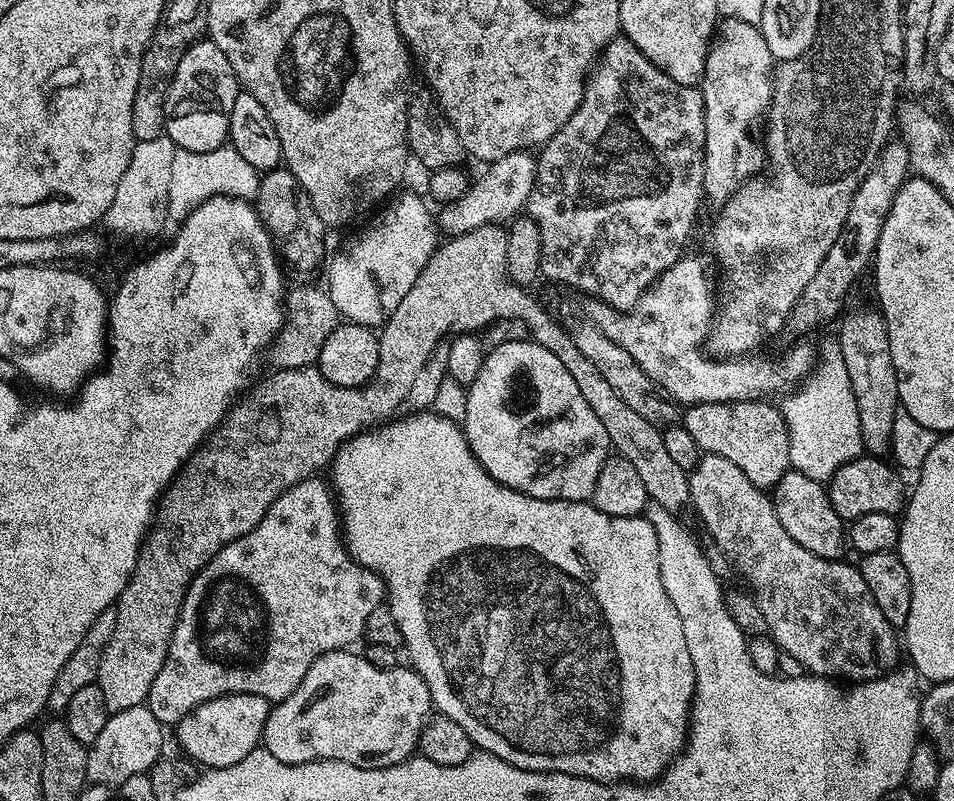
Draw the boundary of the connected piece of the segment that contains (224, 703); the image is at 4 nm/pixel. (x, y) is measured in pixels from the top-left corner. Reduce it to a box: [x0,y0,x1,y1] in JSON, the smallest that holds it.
[174,694,270,769]

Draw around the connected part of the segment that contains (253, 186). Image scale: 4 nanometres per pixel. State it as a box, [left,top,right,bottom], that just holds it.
[168,146,260,222]

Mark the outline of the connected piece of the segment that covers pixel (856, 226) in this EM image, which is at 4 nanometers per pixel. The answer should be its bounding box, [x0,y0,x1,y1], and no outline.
[789,139,909,333]

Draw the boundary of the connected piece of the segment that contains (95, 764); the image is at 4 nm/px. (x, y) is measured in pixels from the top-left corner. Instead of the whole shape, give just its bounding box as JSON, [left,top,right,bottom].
[86,703,165,784]

